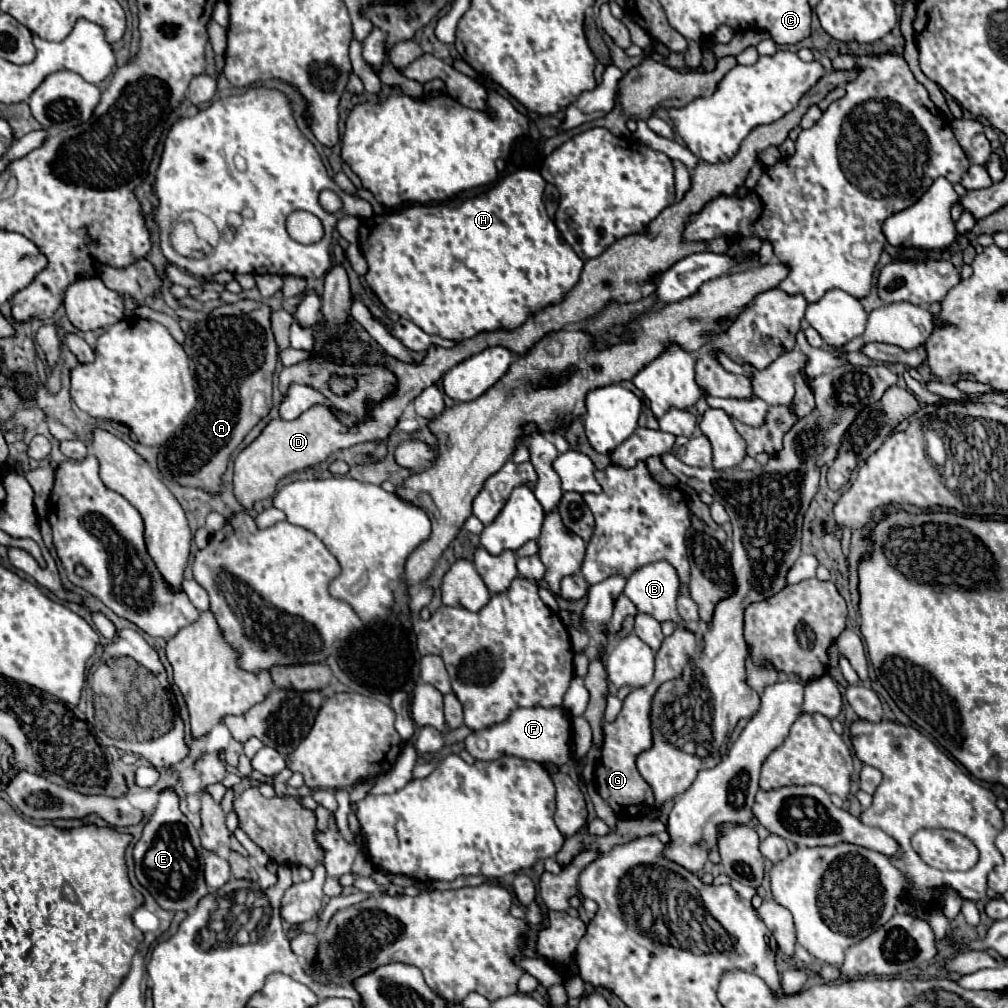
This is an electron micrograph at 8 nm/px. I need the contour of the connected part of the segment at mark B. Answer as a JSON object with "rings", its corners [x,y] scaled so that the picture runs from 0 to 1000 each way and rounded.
{"rings":[[[648,558],[628,567],[618,589],[634,607],[652,613],[652,617],[668,617],[672,623],[686,623],[672,609],[670,593],[674,589],[674,573],[664,558]]]}

